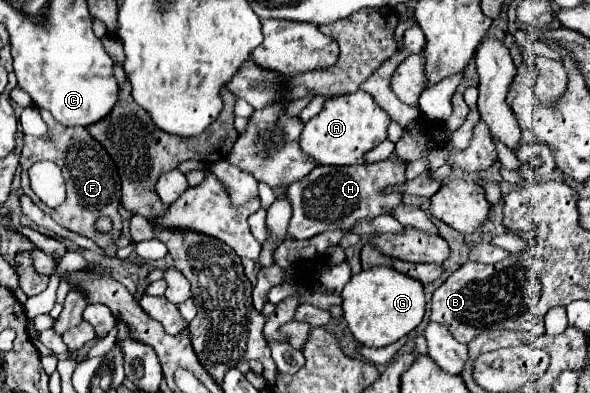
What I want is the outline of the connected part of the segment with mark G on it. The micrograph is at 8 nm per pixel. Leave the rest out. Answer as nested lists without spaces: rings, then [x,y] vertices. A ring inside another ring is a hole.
[[[371,267],[351,277],[341,291],[343,317],[351,335],[365,347],[387,347],[413,331],[425,315],[423,285],[389,267]]]

